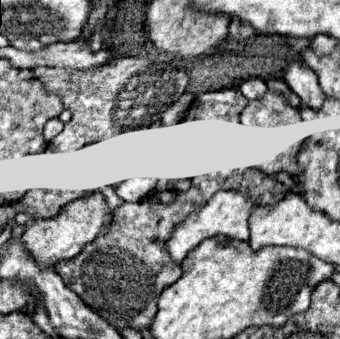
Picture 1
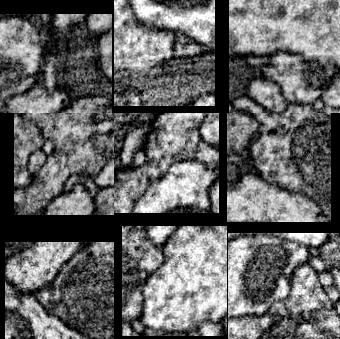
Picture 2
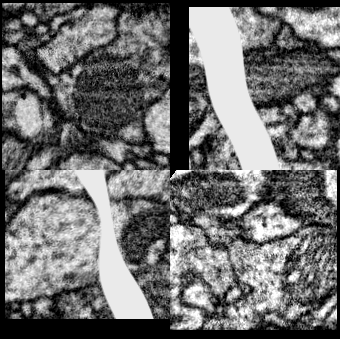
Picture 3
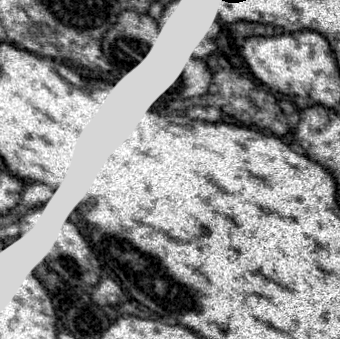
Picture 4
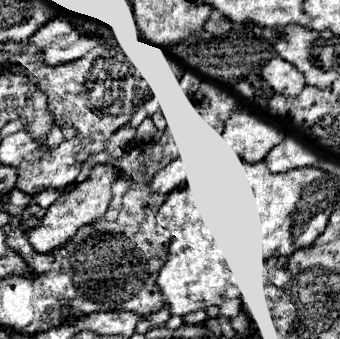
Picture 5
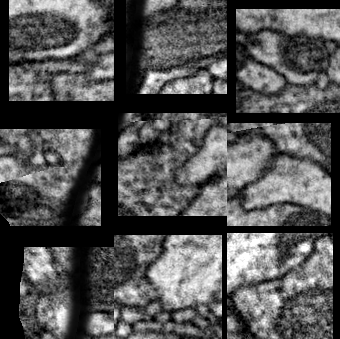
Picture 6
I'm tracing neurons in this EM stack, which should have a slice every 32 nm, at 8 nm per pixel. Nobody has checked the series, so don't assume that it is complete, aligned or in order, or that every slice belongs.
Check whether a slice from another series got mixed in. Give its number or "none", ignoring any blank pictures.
4

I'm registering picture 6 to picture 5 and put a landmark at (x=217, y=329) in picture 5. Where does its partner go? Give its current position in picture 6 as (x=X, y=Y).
(x=209, y=329)

